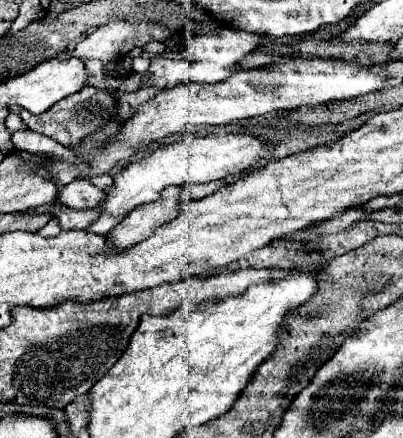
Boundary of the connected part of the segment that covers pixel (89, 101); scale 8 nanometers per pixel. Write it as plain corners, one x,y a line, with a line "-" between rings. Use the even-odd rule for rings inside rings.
85,87
79,93
73,93
65,99
61,99
61,101
57,101
57,105
49,107
45,113
31,115
31,113
25,113
25,111
19,111
19,115
29,129
51,137
65,147
77,147
83,141
85,135
97,131
99,127
103,127
111,119
111,115
115,115
115,97
105,89

